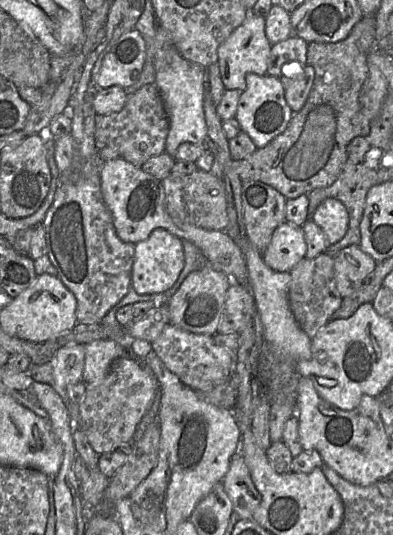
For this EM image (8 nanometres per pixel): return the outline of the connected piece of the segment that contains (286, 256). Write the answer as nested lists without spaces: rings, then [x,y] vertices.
[[[284,222],[274,231],[262,259],[273,271],[290,272],[305,258],[306,250],[302,226]]]

